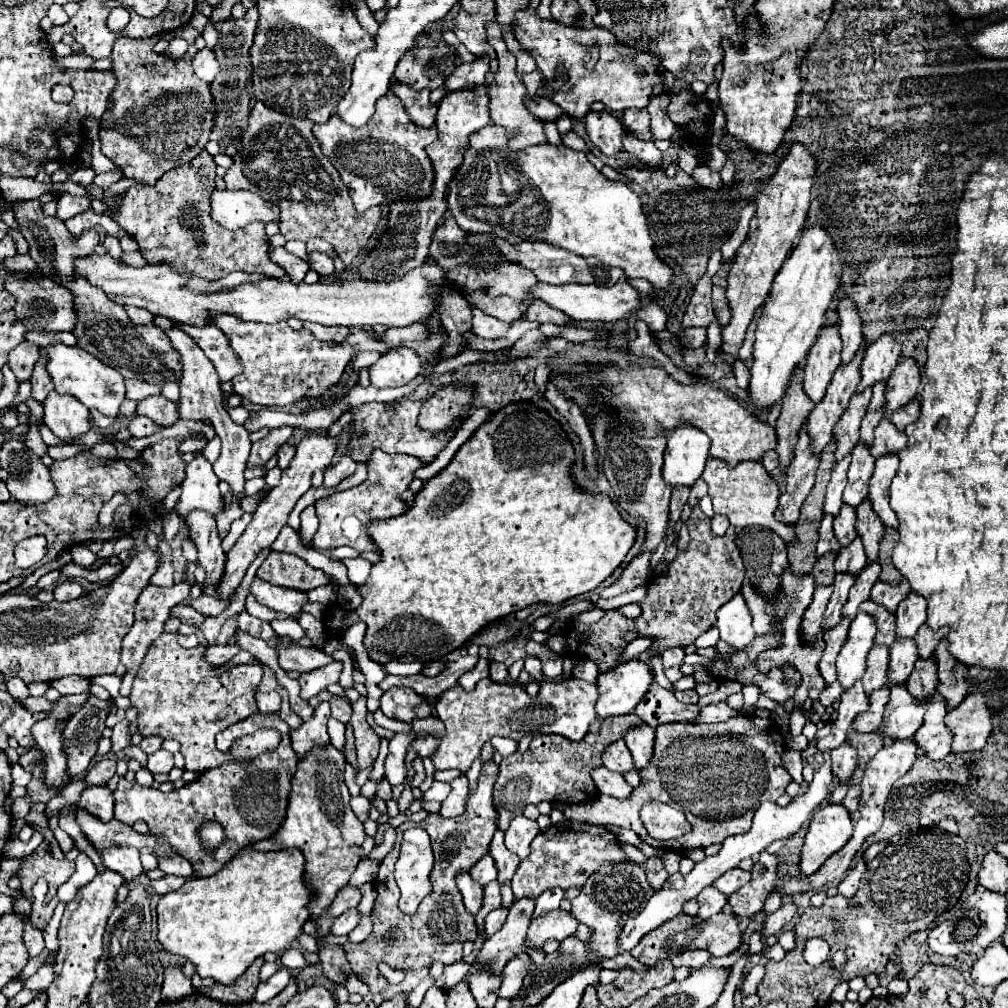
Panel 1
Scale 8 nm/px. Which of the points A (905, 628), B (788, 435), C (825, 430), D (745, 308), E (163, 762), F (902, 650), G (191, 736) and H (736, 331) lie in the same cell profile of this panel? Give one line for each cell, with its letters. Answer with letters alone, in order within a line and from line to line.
A
B
C
D H
E
F
G

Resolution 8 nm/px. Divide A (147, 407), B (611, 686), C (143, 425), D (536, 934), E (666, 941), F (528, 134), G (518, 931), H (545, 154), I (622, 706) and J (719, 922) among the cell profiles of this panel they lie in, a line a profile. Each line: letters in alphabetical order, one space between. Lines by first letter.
A
B I
C
D
E J
F
G
H

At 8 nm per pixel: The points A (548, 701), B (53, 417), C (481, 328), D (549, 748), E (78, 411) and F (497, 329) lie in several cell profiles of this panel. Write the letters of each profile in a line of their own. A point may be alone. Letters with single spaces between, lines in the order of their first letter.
A
B E
C F
D

